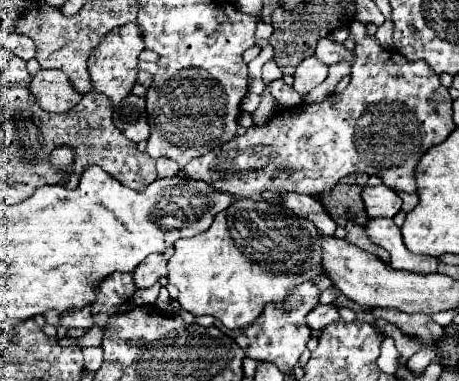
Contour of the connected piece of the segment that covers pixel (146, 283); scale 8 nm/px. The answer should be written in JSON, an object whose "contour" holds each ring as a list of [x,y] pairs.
{"contour":[[[153,253],[141,261],[141,265],[133,271],[135,285],[139,289],[155,285],[161,277],[167,277],[167,259],[161,253]]]}

